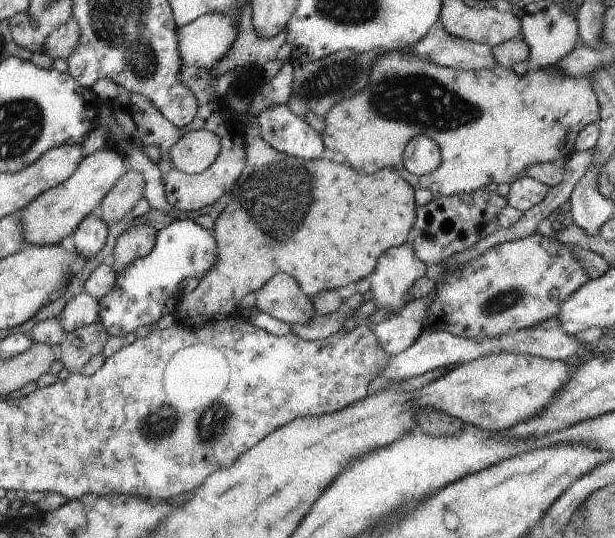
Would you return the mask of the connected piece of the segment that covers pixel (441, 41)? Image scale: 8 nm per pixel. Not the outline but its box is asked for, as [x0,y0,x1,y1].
[403,21,498,71]

